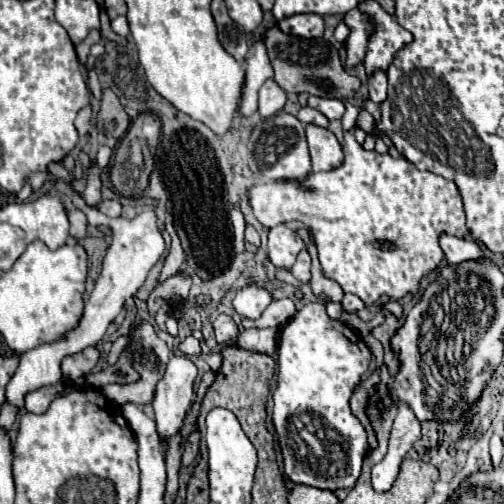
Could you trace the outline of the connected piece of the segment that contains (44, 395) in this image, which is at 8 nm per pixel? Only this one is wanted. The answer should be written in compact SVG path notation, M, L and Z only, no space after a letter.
M46 386L46 388L40 388L40 390L34 390L26 396L26 406L24 410L26 412L32 412L32 414L42 414L44 410L48 410L50 402L60 394L60 388L54 388L54 386Z

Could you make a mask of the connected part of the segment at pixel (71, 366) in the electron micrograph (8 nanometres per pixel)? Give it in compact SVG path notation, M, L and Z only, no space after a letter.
M86 348L80 354L74 356L66 356L62 360L61 370L63 376L67 378L80 378L84 374L88 374L98 362L98 350L96 348Z

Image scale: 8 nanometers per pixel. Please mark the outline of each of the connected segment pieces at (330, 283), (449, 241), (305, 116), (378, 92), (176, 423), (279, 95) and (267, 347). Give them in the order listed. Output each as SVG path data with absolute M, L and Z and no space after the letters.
M310 244L310 246L308 246L308 252L312 257L310 280L312 292L314 292L318 298L322 298L324 302L328 302L328 300L340 302L342 296L344 296L344 292L342 292L342 288L340 288L338 282L334 282L334 280L330 280L330 278L326 278L326 276L322 274L322 268L320 268L320 262L318 262L318 254L316 254L316 246Z
M444 234L440 238L440 246L442 246L450 266L458 266L460 262L484 258L480 246L474 240L470 240L470 238L456 238L456 236L446 236Z
M310 106L300 108L298 118L300 118L300 122L304 122L304 124L316 124L316 126L322 126L322 128L328 126L328 118L324 118L324 114L320 114L318 110L314 110L314 108L310 108Z
M374 70L368 76L368 92L370 92L370 100L374 100L376 104L380 104L386 98L386 72L384 70Z
M174 356L166 366L164 378L156 386L152 400L156 428L162 438L162 446L168 436L176 434L182 428L182 420L194 400L194 380L198 368L188 356Z
M268 78L260 88L260 108L258 108L260 116L272 118L276 112L284 108L284 102L286 102L286 92L272 78Z
M248 328L238 336L238 346L276 358L276 328Z

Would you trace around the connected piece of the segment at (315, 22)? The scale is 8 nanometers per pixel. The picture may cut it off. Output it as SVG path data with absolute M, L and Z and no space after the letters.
M296 14L292 18L284 18L278 28L290 36L320 38L324 32L324 20L318 14Z

